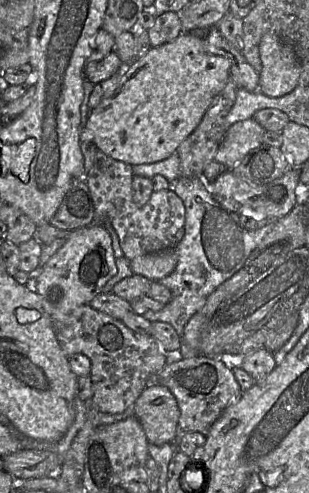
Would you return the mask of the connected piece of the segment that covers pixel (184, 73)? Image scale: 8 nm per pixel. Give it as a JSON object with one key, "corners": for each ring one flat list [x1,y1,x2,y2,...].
{"corners":[[183,32,172,42,151,47,145,56,125,66,115,92,90,111,81,142,92,141,106,155,131,166,163,161,200,124,212,100,230,80,230,68,227,58,209,53,204,37,194,33]]}

